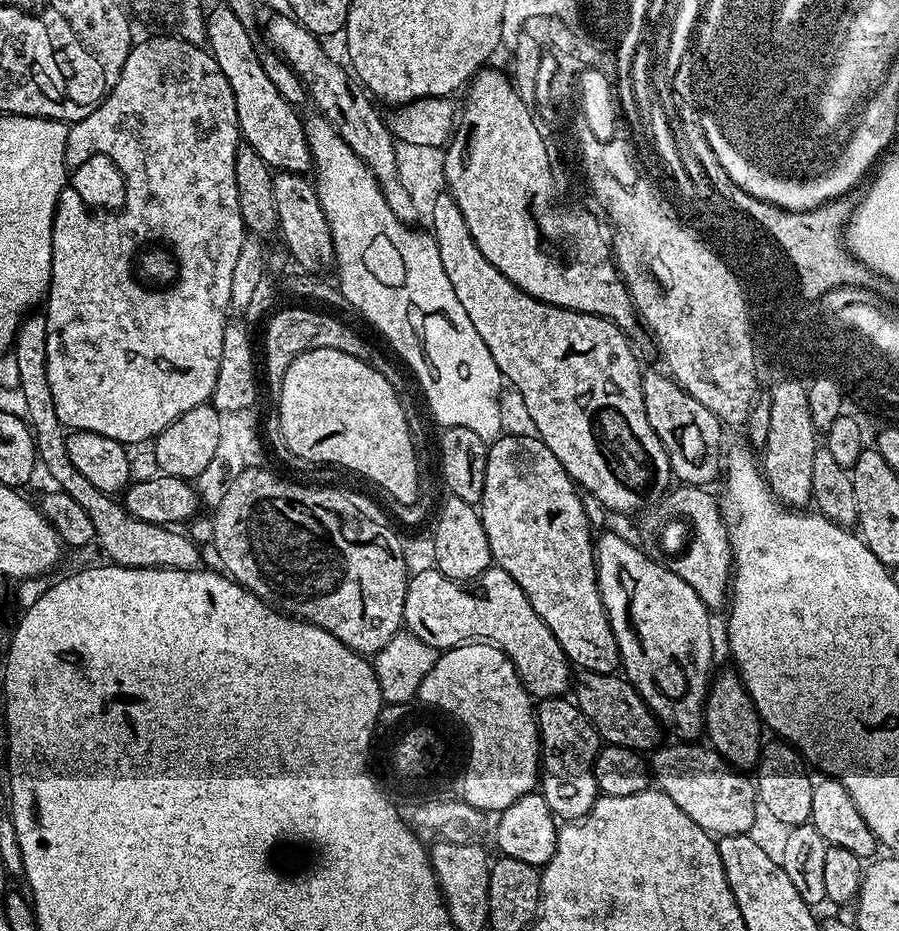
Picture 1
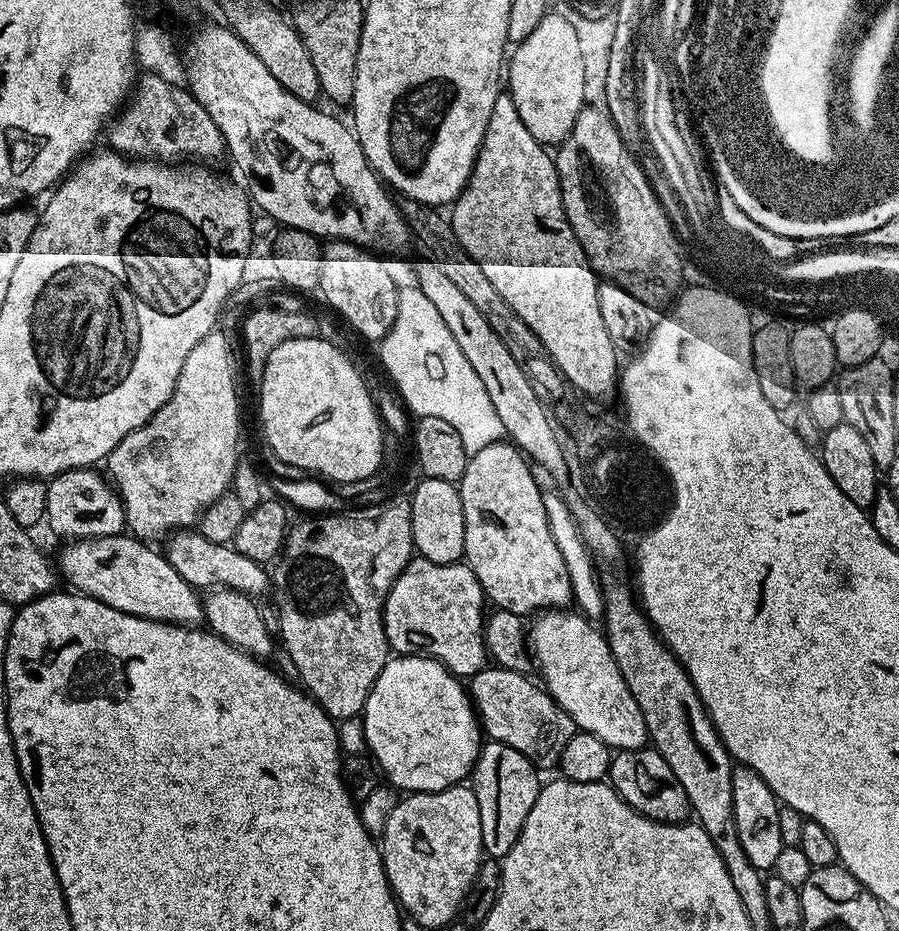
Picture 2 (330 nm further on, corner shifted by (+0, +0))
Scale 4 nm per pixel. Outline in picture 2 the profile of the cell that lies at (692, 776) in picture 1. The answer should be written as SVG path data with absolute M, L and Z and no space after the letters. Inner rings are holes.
M568 610L541 611L533 619L537 620L530 624L530 652L534 657L535 667L536 664L540 667L541 677L539 676L539 679L542 681L543 687L548 695L556 701L556 704L562 706L562 710L572 719L573 725L579 731L594 734L594 738L598 738L603 744L608 745L609 749L623 750L645 747L649 743L650 737L644 715L630 686L626 686L622 670L608 645L607 635L579 611L564 611Z

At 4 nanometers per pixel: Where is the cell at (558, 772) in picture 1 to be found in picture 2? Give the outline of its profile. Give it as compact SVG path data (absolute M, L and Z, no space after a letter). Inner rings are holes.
M485 666L471 677L470 699L489 741L508 744L528 760L543 766L551 760L552 763L559 761L566 742L572 737L574 725L562 706L558 706L535 679L528 678L525 673L511 672L509 668Z

